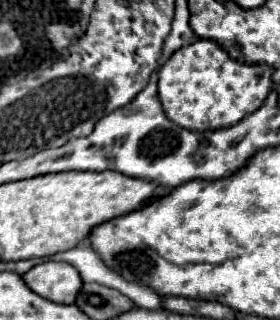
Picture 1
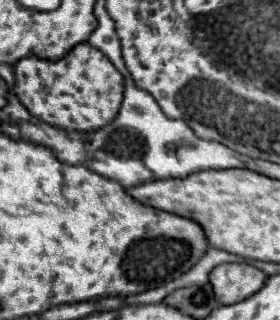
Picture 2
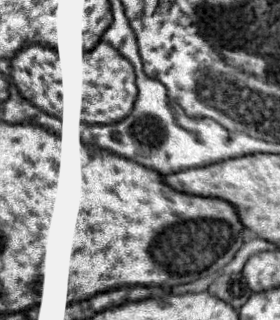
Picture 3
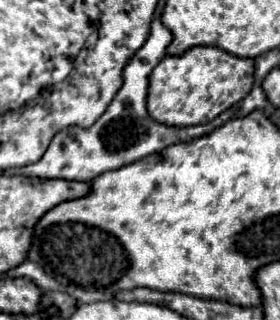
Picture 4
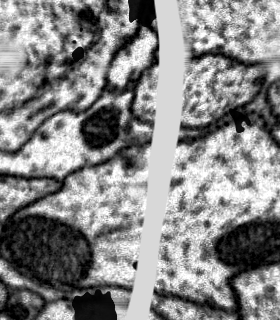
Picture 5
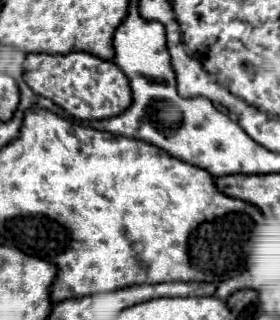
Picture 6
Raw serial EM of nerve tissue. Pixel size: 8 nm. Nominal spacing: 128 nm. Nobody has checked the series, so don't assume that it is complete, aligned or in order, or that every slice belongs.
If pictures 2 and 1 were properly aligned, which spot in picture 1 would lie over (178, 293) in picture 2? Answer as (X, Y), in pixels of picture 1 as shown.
(101, 293)

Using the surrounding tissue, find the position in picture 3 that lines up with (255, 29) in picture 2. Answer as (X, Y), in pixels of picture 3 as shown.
(263, 15)

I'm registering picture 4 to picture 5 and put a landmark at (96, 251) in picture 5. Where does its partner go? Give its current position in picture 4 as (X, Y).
(115, 252)

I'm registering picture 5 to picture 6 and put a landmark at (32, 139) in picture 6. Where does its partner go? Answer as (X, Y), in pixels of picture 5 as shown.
(246, 148)

